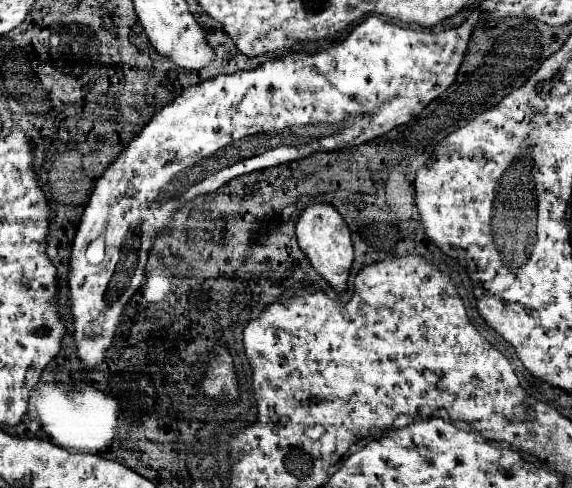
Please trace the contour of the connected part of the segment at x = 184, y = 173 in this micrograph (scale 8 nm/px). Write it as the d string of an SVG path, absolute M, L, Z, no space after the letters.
M370 16L364 22L360 22L346 40L332 44L326 50L320 50L316 54L292 54L292 56L284 56L282 60L272 60L266 62L262 68L258 70L250 70L250 72L236 72L236 74L220 74L212 80L206 80L198 86L192 86L188 90L184 90L172 104L164 106L164 110L160 110L150 124L124 148L124 152L118 156L118 160L102 174L102 178L96 182L96 188L86 204L86 210L82 214L82 220L78 224L76 230L76 238L72 242L72 256L70 256L70 272L68 272L68 290L70 290L70 310L74 316L74 340L76 340L76 352L80 362L86 368L96 368L104 362L108 348L114 342L114 334L116 328L120 324L120 314L124 310L124 306L128 304L128 300L136 294L136 290L144 284L144 264L148 258L148 252L152 248L152 238L168 224L168 218L172 216L172 212L186 200L192 200L198 194L206 194L206 192L214 192L218 190L222 184L226 184L228 180L254 172L254 170L262 170L262 168L270 168L270 166L280 166L292 160L300 160L306 158L314 152L334 152L334 150L342 150L342 148L350 148L350 146L358 146L364 144L376 136L384 136L388 134L392 128L402 126L406 122L410 122L414 116L418 116L422 112L422 108L426 104L430 104L434 98L438 98L456 78L456 70L464 58L464 50L468 48L468 38L470 32L418 32L412 28L404 28L392 22L384 22L378 16Z

